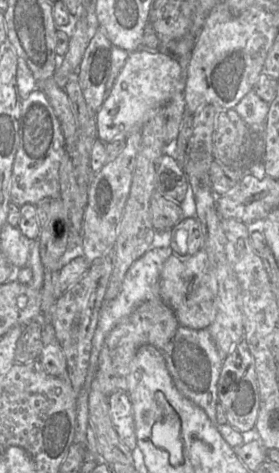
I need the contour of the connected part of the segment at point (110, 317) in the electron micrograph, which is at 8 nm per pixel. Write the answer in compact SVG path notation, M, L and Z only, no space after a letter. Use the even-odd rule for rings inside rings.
M172 248L149 249L137 259L128 269L123 280L120 292L111 300L104 300L99 312L98 324L92 339L91 366L88 371L97 371L100 351L106 337L123 319L128 317L142 303L160 298L159 281L165 261L173 254Z

